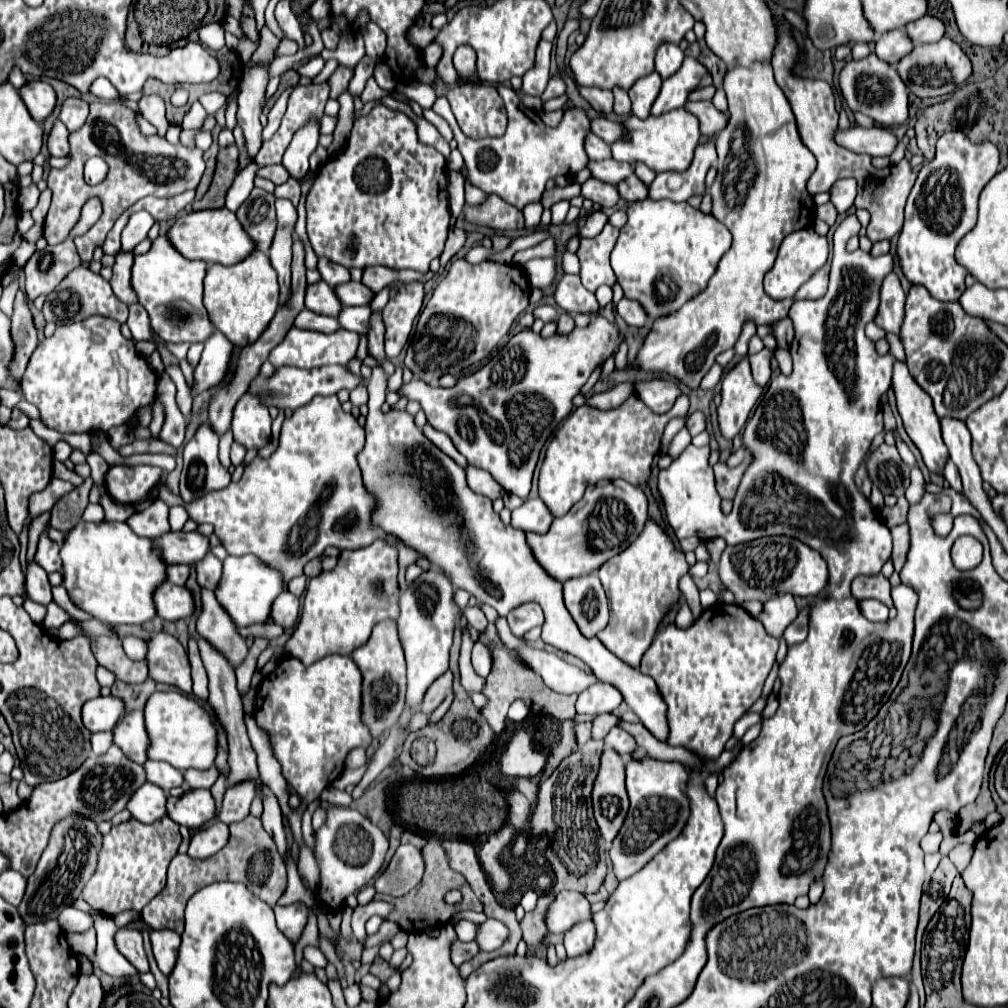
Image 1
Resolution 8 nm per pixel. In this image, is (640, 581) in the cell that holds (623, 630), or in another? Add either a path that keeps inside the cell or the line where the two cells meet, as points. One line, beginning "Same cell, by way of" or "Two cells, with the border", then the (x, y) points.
Same cell, by way of (629, 604)

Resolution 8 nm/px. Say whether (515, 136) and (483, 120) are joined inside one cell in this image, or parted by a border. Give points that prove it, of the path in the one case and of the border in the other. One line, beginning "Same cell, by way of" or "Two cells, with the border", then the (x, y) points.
Two cells, with the border (456, 118), (459, 128), (466, 134), (467, 138), (486, 139), (488, 137), (501, 137), (506, 132), (508, 124), (508, 114), (502, 99)

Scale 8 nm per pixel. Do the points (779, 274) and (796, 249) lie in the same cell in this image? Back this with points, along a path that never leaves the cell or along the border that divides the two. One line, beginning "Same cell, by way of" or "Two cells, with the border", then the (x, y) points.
Same cell, by way of (786, 262)

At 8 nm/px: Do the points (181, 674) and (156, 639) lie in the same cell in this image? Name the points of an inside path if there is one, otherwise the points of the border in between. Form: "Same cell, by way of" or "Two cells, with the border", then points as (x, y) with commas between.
Same cell, by way of (165, 660)

